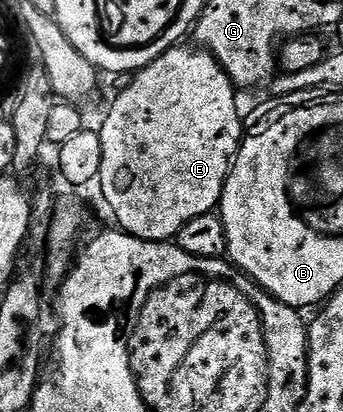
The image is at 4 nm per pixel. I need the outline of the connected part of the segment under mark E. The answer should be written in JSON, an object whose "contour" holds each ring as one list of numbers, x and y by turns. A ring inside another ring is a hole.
{"contour":[[177,46,169,52,164,52,154,62,141,68,139,72,131,77,132,80,116,96,112,109,107,109,105,125,99,132,102,138,102,170,98,177,98,189,104,195,112,216,117,220,119,231,127,232,129,236,136,236,140,240,159,240,161,242,171,241,190,222,190,218,198,218,202,214,213,211,220,203,220,195,224,193,224,183,228,177,228,171,232,168,232,162,236,159,236,151,240,148,240,141,244,138,245,127,242,123,242,112,236,109,236,95,238,89,232,83,232,79,225,74,222,66,209,54,199,47,184,48]]}

